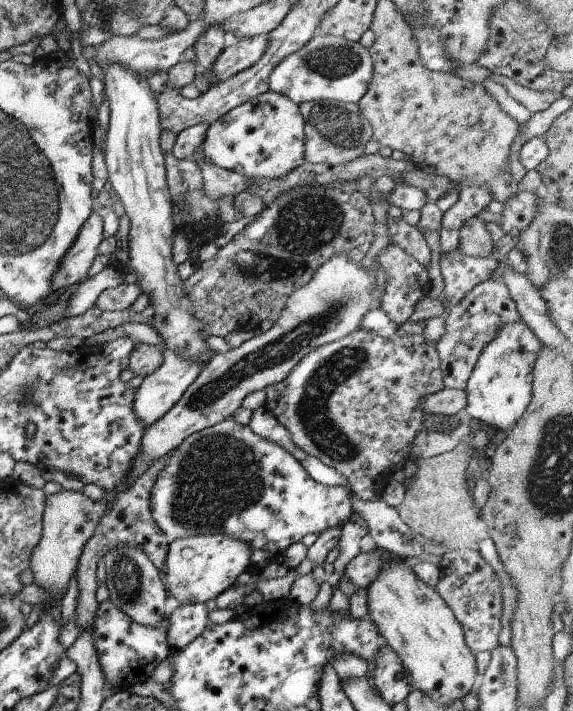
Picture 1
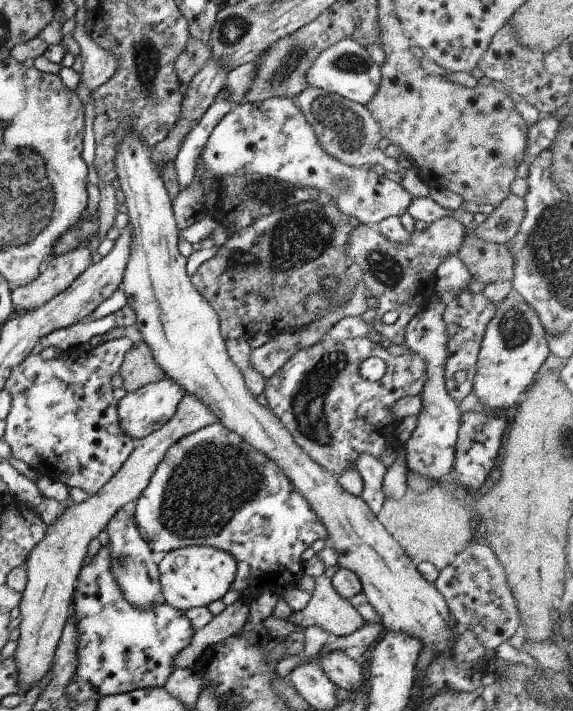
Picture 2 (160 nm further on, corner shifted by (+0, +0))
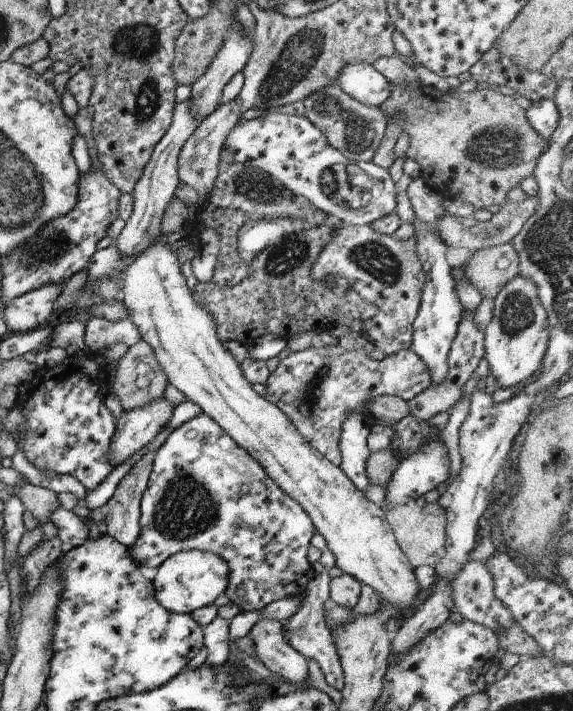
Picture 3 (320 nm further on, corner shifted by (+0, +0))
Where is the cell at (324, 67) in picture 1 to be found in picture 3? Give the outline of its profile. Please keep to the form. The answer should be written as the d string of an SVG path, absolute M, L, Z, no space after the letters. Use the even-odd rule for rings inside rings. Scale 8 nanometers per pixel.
M353 63L344 66L339 71L337 86L341 87L345 94L370 107L381 106L389 98L392 90L390 83L377 70L373 69L372 65L367 63Z

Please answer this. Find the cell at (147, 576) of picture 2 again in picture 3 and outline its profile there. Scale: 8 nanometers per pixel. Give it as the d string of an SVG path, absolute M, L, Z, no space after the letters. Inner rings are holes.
M156 451L144 452L122 476L103 505L106 533L127 550L139 532L139 499L145 490Z

